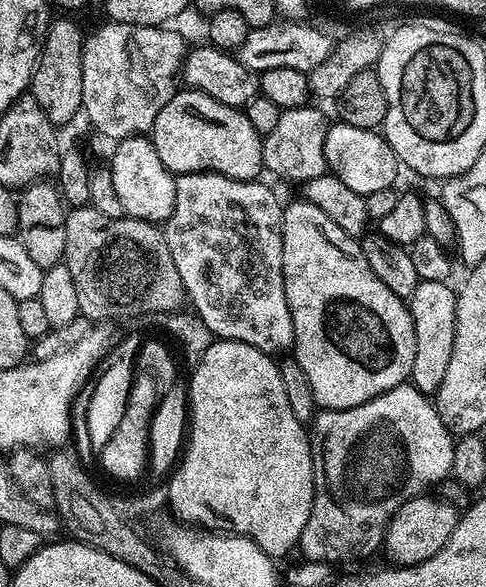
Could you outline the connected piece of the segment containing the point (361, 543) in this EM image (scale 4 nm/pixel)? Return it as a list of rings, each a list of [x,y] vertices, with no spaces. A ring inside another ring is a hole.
[[[411,381],[399,383],[394,389],[350,409],[317,410],[315,427],[316,435],[314,431],[311,440],[316,496],[310,521],[306,521],[306,529],[302,529],[298,544],[299,554],[304,554],[305,560],[331,565],[350,553],[372,555],[376,550],[379,552],[384,546],[384,535],[388,532],[388,522],[394,513],[402,509],[406,501],[425,494],[452,475],[456,448],[453,432],[449,431],[436,412],[435,402],[423,395]],[[334,491],[340,491],[340,505],[336,503]]]

